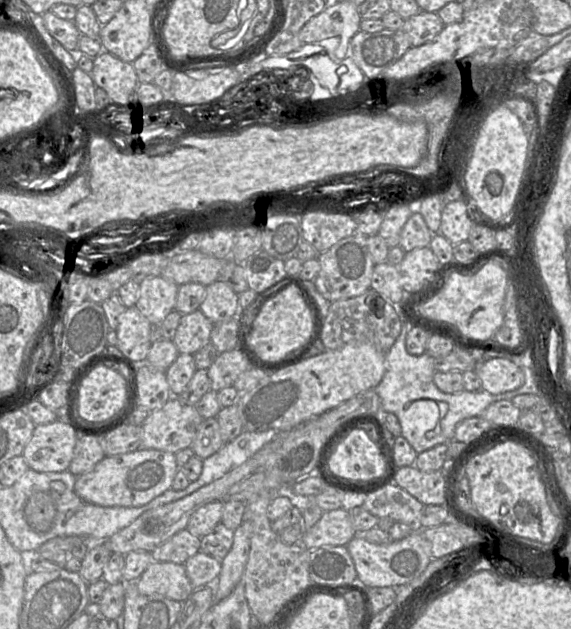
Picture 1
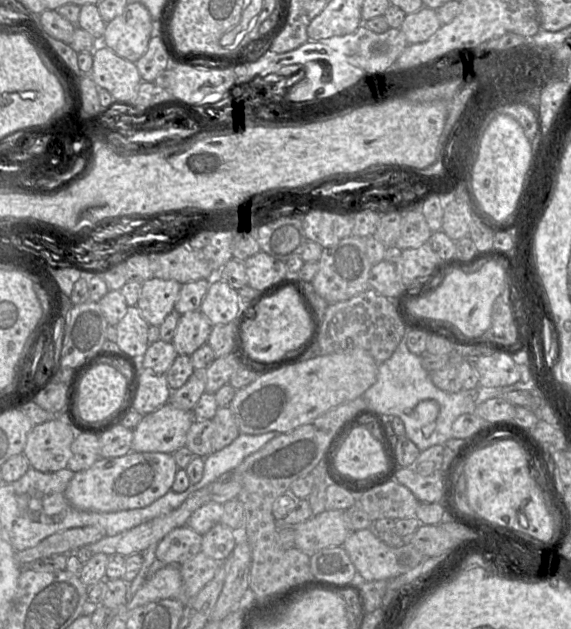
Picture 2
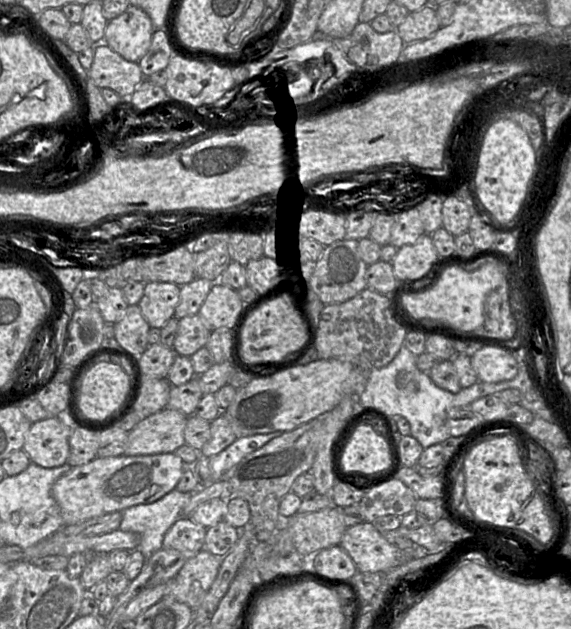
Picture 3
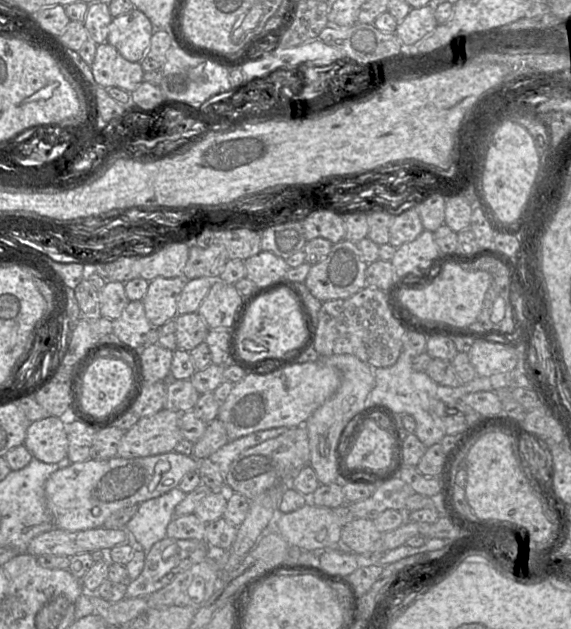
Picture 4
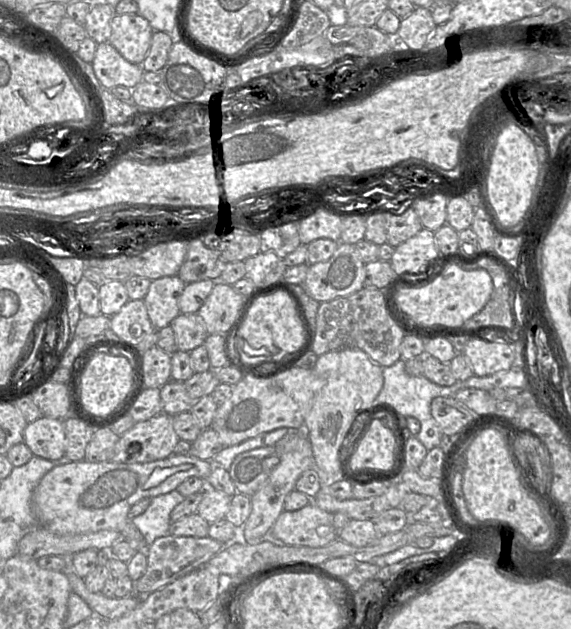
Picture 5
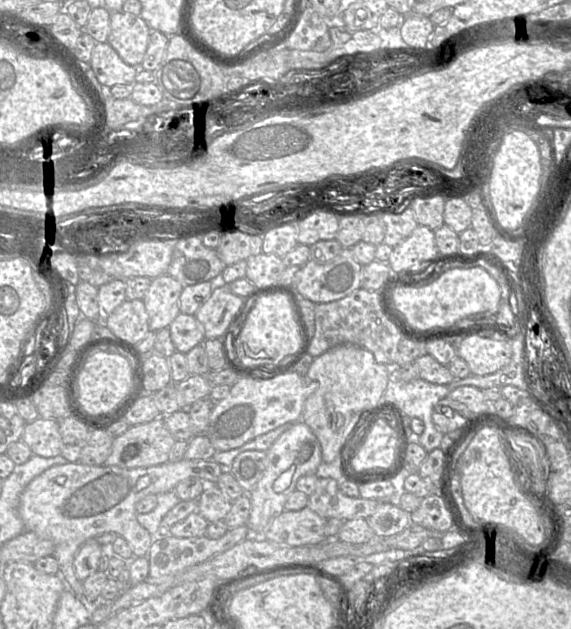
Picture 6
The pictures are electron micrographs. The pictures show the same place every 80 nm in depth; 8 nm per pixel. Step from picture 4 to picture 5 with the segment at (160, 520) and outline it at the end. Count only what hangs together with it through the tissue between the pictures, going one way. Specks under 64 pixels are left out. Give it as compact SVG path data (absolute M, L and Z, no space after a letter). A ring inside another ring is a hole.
M177 489L155 496L151 499L146 511L132 519L143 535L147 546L157 538L170 534L171 512L184 499L185 497Z

